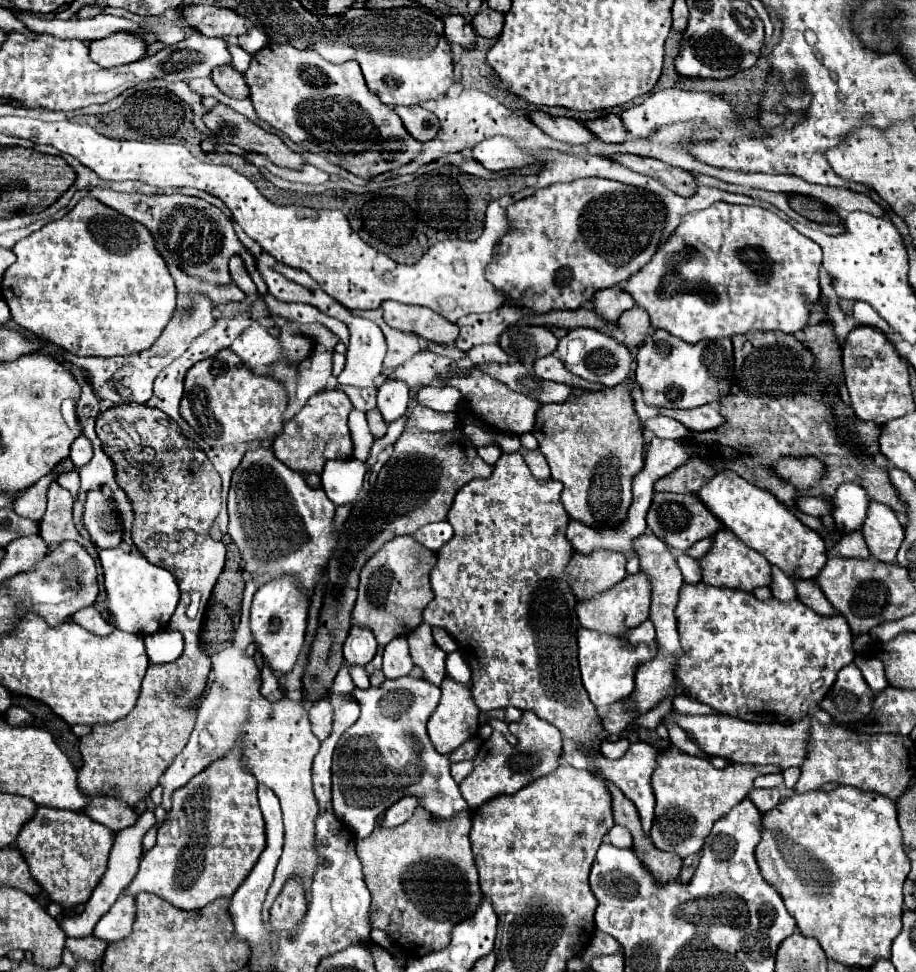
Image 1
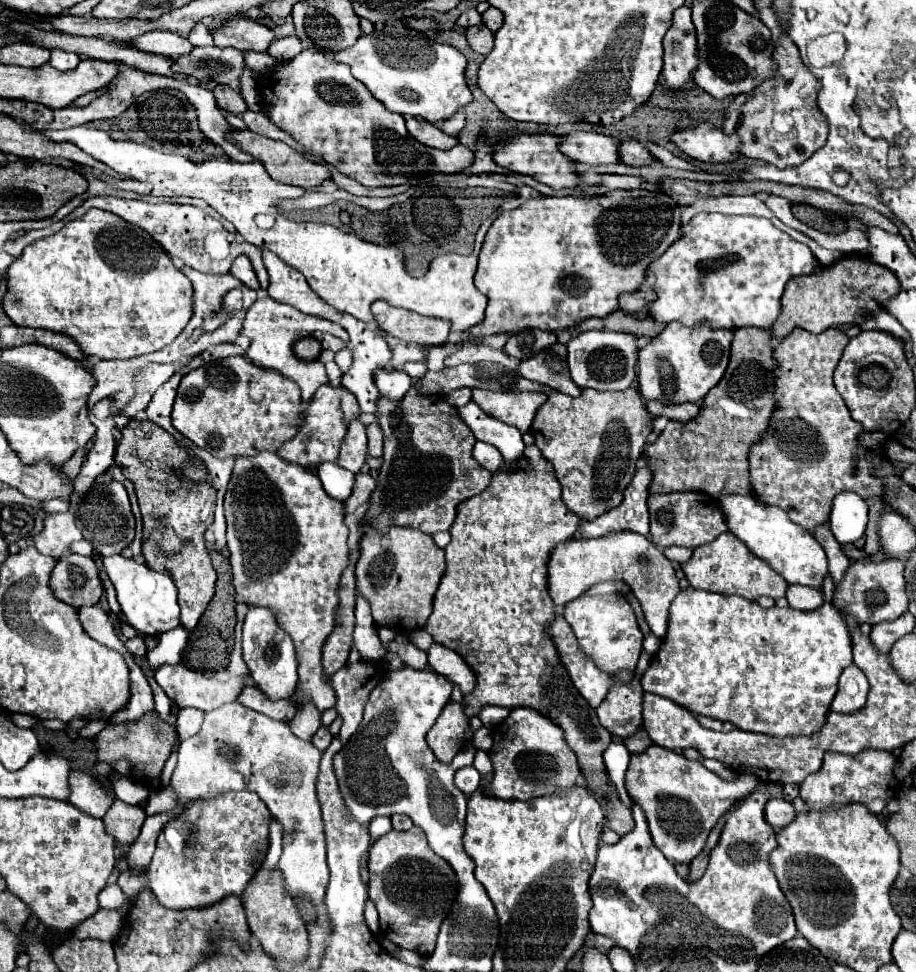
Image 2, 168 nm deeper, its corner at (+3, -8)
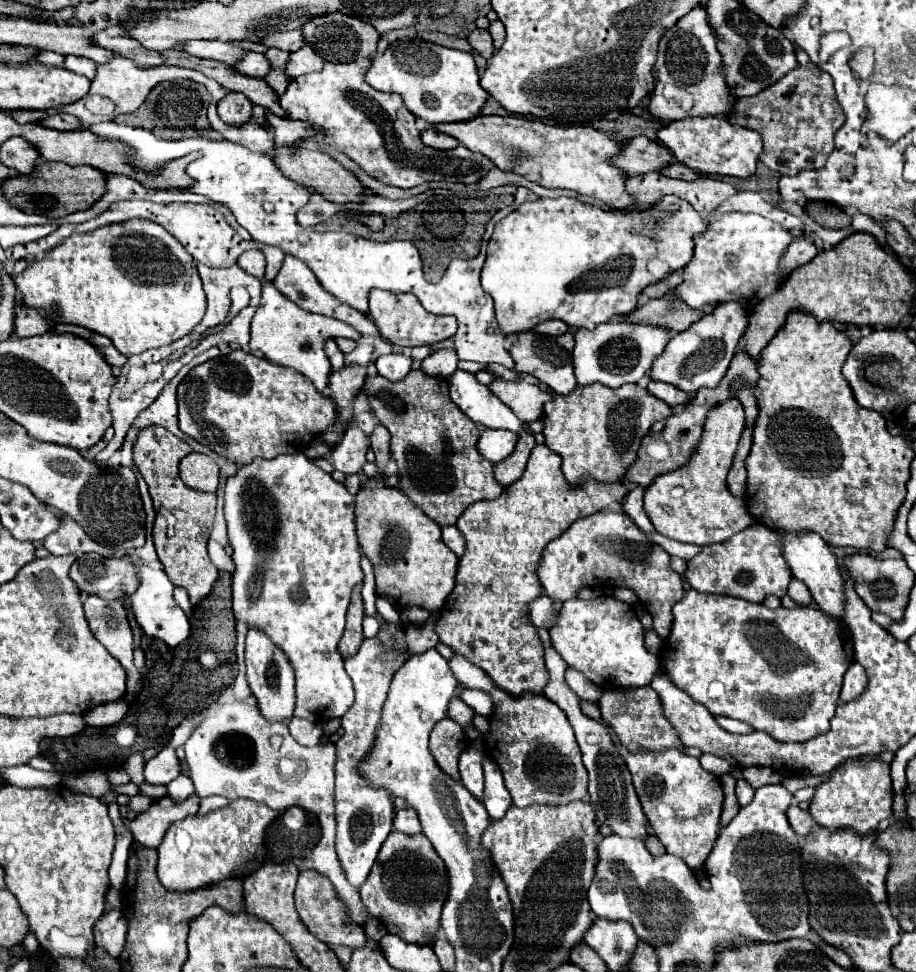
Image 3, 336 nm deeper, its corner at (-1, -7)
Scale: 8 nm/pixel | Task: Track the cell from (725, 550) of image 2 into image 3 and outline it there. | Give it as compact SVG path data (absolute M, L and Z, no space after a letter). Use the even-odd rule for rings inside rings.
M758 523L736 533L724 543L702 547L702 551L688 561L686 569L686 581L692 585L692 589L708 595L732 595L752 603L762 603L768 595L784 597L790 579L792 571L782 555L780 533L774 533Z

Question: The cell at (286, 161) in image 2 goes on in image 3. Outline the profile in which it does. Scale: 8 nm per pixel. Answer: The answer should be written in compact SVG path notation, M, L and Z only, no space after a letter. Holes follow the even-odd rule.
M282 147L282 149L276 149L274 161L288 179L304 185L306 189L320 193L326 201L332 201L332 203L362 203L364 201L366 187L356 179L356 175L352 171L342 167L338 161L334 161L326 153L310 151L310 149L298 149L292 153L292 149Z

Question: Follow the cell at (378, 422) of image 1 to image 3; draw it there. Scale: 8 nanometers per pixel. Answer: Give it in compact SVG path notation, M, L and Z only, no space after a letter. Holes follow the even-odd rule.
M378 425L370 437L370 447L376 453L378 475L370 481L364 481L358 495L356 495L356 529L362 553L372 561L376 571L376 593L384 595L398 611L418 605L428 611L438 611L444 607L446 597L452 593L456 585L456 571L458 571L458 557L444 545L440 537L440 525L434 523L430 517L422 513L402 491L392 489L384 483L382 469L390 461L390 433L384 425Z

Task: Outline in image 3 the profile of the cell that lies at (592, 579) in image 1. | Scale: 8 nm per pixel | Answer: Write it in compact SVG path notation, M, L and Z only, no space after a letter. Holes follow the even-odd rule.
M598 511L574 521L558 539L550 541L538 563L538 577L548 597L574 599L582 587L628 587L654 619L654 631L666 639L672 629L672 605L682 595L682 577L670 567L670 555L644 535L624 513Z

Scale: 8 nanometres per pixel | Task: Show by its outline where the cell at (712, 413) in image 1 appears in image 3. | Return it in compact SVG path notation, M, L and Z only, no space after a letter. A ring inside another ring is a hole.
M650 379L650 383L648 383L648 391L650 391L654 397L666 401L670 407L676 407L676 405L680 405L680 403L686 403L686 401L690 399L690 397L688 397L684 391L680 391L678 387L674 387L674 385L670 385L670 383L662 383L662 381L652 381L652 379Z

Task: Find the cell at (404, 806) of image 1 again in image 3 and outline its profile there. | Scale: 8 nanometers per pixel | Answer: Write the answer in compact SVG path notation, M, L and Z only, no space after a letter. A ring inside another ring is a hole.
M410 807L400 809L394 817L394 829L408 833L408 835L418 835L422 831L420 821L418 821L418 813L414 813L414 809L410 809Z

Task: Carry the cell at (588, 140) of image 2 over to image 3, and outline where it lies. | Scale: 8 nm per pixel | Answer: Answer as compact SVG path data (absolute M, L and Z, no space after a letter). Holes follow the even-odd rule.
M634 137L628 141L620 157L612 159L612 163L628 175L642 175L672 165L674 157L664 145L658 145L646 137Z

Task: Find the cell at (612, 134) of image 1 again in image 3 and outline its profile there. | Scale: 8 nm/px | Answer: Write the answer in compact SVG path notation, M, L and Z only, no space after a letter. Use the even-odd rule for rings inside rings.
M672 163L668 165L666 169L662 169L662 175L668 175L672 179L682 179L682 181L694 181L694 179L700 179L702 173L694 171L694 169L688 169L686 165L682 163Z

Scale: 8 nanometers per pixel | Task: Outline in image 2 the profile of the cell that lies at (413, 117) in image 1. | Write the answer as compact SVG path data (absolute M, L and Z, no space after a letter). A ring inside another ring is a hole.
M406 118L406 128L408 132L424 146L430 146L430 148L440 148L440 150L448 150L452 146L458 144L458 138L456 136L450 136L450 134L444 134L440 128L436 128L434 124L430 122L422 122L418 118Z

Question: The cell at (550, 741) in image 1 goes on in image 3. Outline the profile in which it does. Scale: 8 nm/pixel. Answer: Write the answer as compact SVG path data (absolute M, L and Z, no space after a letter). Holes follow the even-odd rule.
M456 655L450 659L450 669L456 677L458 683L462 683L464 687L470 689L480 689L485 691L492 697L494 701L494 711L490 715L490 731L484 735L484 753L494 759L494 763L498 765L498 769L502 771L504 777L504 785L512 795L512 803L516 807L528 807L532 803L540 803L540 805L568 805L570 801L582 801L588 793L588 773L582 765L582 755L572 731L572 725L568 721L568 717L562 713L562 709L558 709L558 705L554 705L550 699L546 699L544 695L534 695L534 693L522 693L518 697L514 695L506 695L500 687L496 687L492 683L492 679L474 663L470 663L466 657Z

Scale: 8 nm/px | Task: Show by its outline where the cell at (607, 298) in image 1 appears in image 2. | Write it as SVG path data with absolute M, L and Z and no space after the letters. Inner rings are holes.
M640 288L630 294L622 294L618 298L618 310L630 310L630 314L636 314L642 308L648 308L648 304L654 300L654 290L650 288Z

